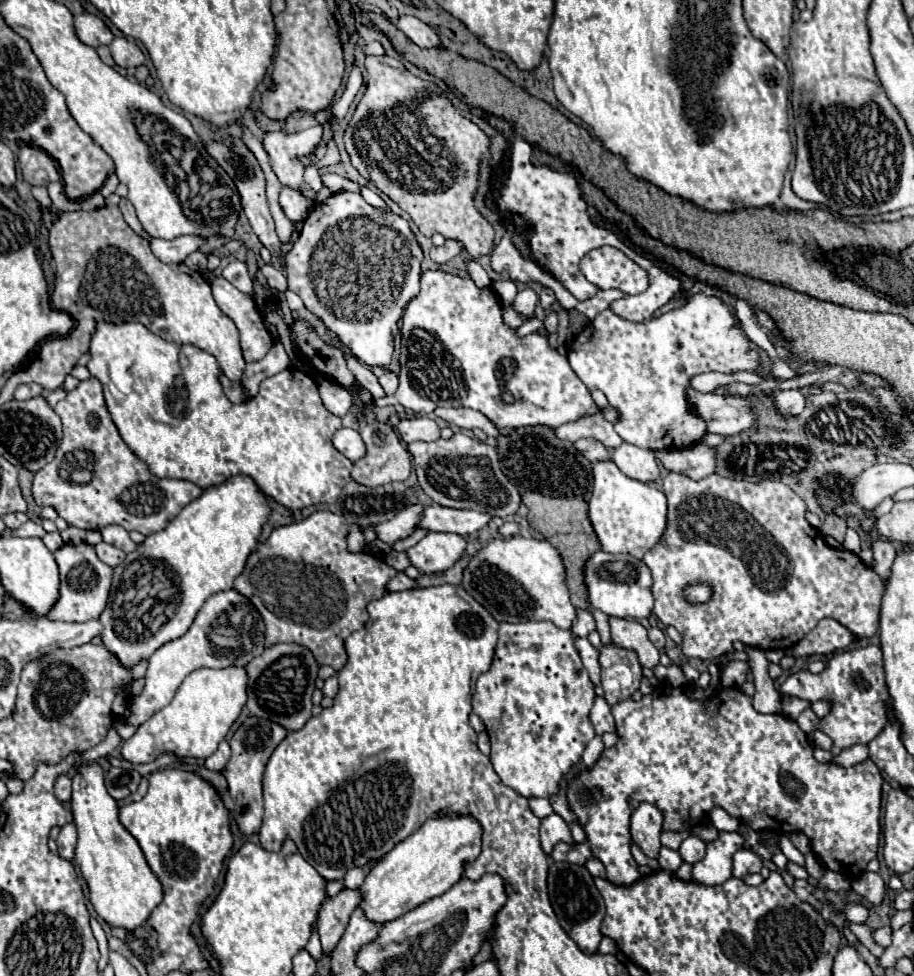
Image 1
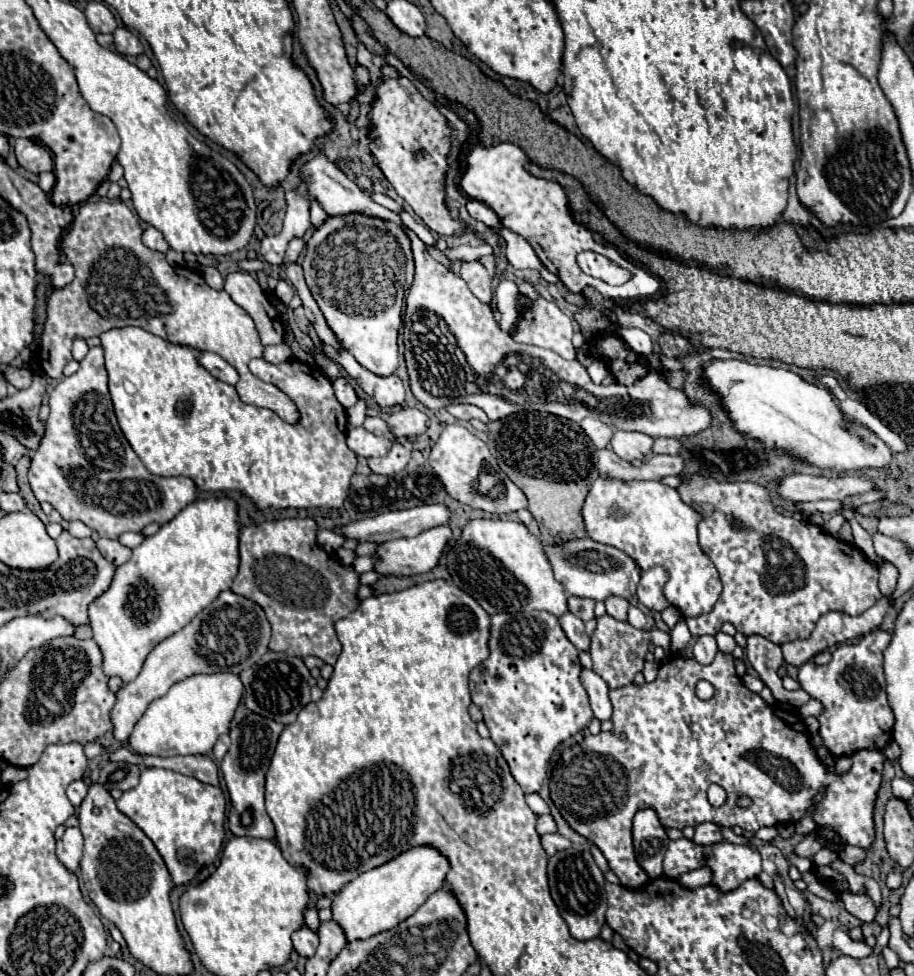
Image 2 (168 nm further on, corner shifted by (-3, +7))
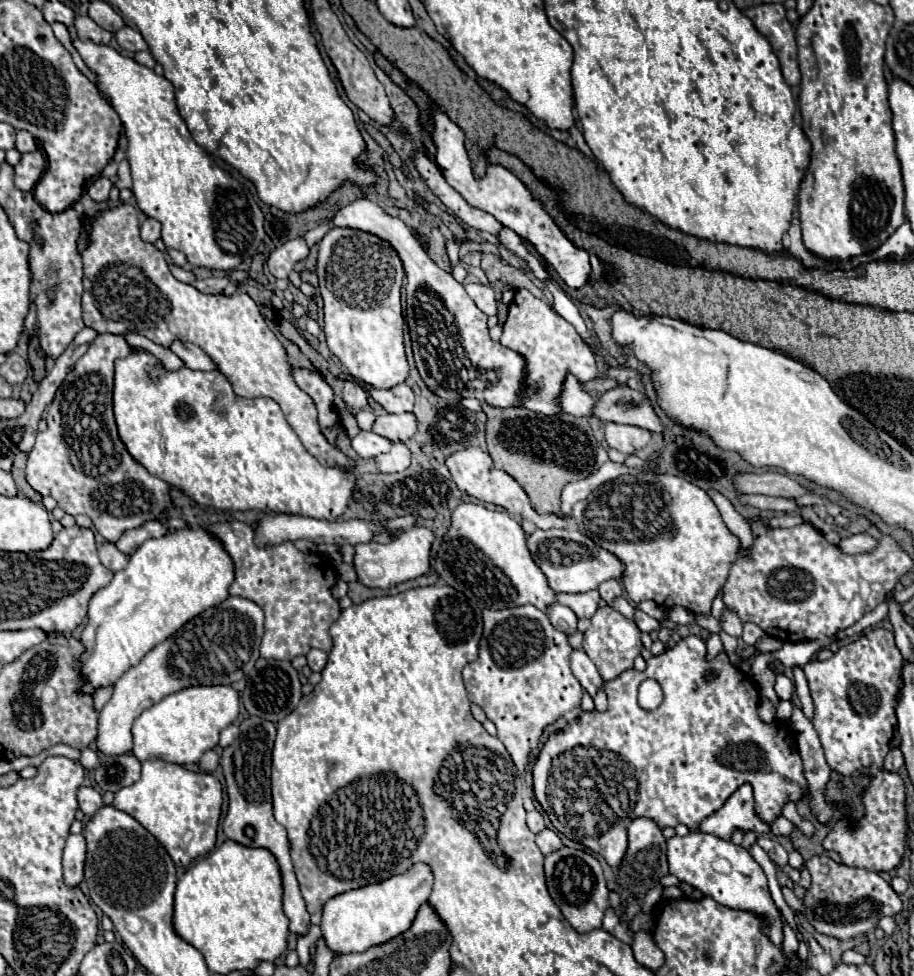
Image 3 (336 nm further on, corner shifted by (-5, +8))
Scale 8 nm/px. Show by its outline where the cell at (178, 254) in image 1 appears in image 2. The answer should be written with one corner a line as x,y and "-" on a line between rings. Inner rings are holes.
147,227
145,233
143,233
143,243
149,247
149,249
155,249
155,251
161,251
161,253
167,253
171,247
169,243
165,241
165,237
155,229
155,227

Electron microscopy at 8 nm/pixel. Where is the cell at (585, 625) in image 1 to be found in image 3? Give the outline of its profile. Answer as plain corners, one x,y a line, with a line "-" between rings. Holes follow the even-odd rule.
591,590
591,592
583,592
583,594
557,594
559,604
569,606
577,618
591,618
597,610
599,604
599,592

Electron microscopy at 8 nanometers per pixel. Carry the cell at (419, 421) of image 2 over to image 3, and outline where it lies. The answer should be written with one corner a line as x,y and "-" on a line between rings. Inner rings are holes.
379,414
371,430
391,442
407,442
417,432
417,420
413,414

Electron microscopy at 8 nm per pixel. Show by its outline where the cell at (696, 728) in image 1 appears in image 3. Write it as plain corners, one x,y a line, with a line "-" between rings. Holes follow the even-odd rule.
691,634
681,638
675,646
667,646
663,654
651,656
643,672
629,668
615,680
605,682
609,708
605,712
581,710
581,714
569,720
563,730
549,736
535,756
533,792
553,826
569,840
577,840
595,854
601,854
611,868
617,868
621,858
619,852
609,850
623,850
619,840
625,836
625,826
629,826
635,818
651,818
659,824
659,828
685,824
691,832
695,832
703,818
719,810
741,784
749,782
755,788
757,814
763,822
771,824
781,814
781,806
787,800
797,802
807,788
801,756
795,748
791,730
781,722
777,730
775,724
759,720
759,692
751,678
747,676
745,686
745,674
729,662
725,652
719,652
713,660
707,660
705,656
705,638
-
709,668
717,672
713,682
705,680
705,672
-
647,678
659,682
665,694
663,704
655,712
647,712
637,704
637,688
-
599,752
601,762
595,760
595,754

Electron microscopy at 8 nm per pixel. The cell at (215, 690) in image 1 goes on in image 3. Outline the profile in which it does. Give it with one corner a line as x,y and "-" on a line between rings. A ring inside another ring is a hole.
191,686
169,694
145,710
133,724
133,754
139,762
165,760
183,766
195,766
203,752
219,742
219,732
239,714
239,694
231,686

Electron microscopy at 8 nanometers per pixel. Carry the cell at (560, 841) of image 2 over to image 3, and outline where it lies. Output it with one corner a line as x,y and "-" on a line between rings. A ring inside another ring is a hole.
543,830
543,832
539,832
537,838
535,838
535,842
537,842
537,846
539,846
539,850
541,850
543,854
551,854
551,852
555,852
555,850
559,850
559,848
563,846
561,840
559,840
559,836
557,836
553,830

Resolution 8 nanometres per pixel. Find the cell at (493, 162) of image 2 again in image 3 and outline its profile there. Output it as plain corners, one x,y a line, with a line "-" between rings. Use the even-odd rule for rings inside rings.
439,108
429,110
429,118
433,120
431,136
433,136
433,144
435,144
435,162
443,174
443,178
447,180
447,184
451,188
455,188
467,200
467,204
471,204
473,208
479,208
483,212
489,212
503,226
511,228
521,238
531,242
535,246
535,250
541,254
541,258
545,258
545,262
549,266
553,266
553,270
561,276
561,280
569,288
581,288
583,284
587,284
589,274
591,274
589,254
565,238
565,234
551,220
551,216
545,212
541,202
531,196
531,192
521,184
521,180
517,176
513,176
511,172
507,172
503,166
495,166
495,164
491,164
487,168
487,174
481,180
477,180
471,172
471,160
463,146
463,140
465,140
463,130
457,124
453,124
449,120
449,116
443,114

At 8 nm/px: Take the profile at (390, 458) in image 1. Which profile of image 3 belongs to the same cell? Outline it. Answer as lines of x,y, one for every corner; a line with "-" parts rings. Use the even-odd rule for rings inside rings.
395,442
387,454
379,454
375,458
375,464
379,472
403,472
409,468
411,452
403,442

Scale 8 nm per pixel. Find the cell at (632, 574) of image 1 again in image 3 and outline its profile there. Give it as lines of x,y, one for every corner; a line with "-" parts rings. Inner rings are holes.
535,530
527,536
527,548
535,564
547,576
549,588
557,594
589,592
609,578
619,580
623,576
623,562
577,530

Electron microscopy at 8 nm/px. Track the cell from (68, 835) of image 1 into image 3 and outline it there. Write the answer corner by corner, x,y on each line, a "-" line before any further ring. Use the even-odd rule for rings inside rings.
69,834
63,850
63,876
69,888
81,884
83,864
85,864
85,838
81,834

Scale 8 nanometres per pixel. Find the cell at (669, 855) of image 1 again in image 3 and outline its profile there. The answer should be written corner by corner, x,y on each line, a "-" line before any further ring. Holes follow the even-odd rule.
689,832
687,836
673,836
667,840
667,860
669,872
679,878
679,882
691,884
693,888
701,890
705,896
711,896
727,908
745,910
759,916
763,920
763,934
775,946
783,944
781,914
769,894
765,872
751,858
749,850
705,832

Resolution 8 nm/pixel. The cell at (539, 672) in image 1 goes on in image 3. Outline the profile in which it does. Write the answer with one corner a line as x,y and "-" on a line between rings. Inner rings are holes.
525,604
519,608
483,610
483,636
479,642
479,658
463,668
463,682
469,700
481,706
487,718
497,726
497,738
505,744
519,772
525,772
525,766
533,762
539,748
539,736
545,726
567,712
579,710
581,706
583,686
569,668
569,654
571,646
567,642
567,634
555,630
547,614
539,608

